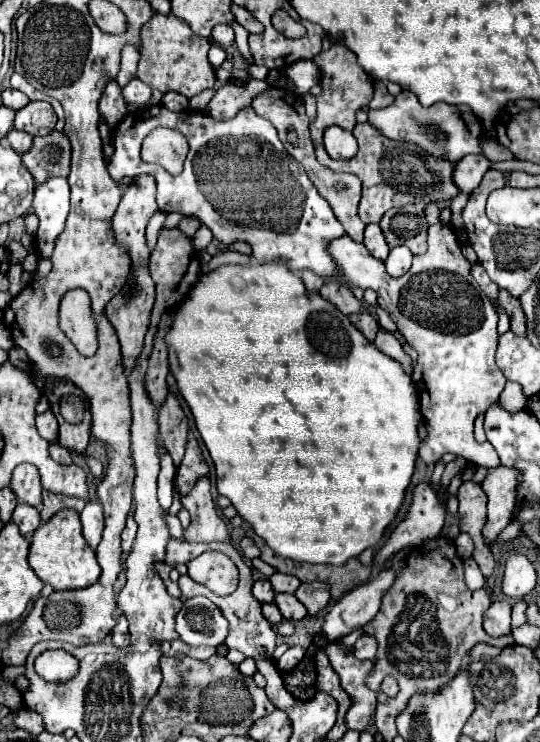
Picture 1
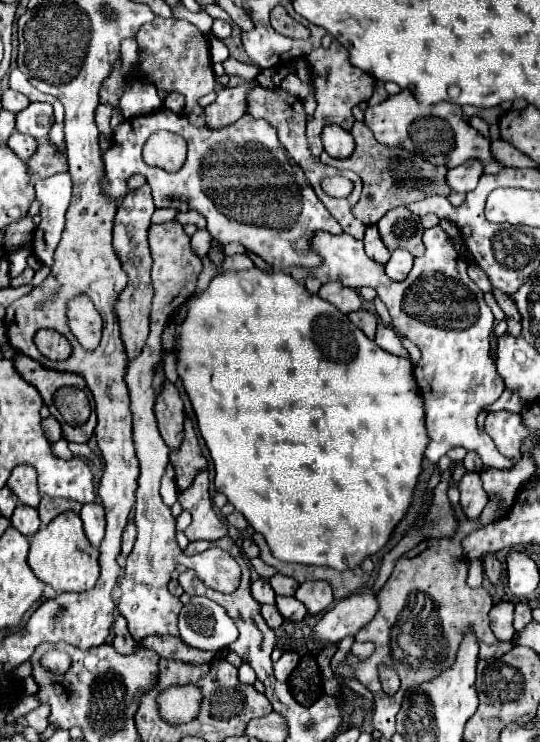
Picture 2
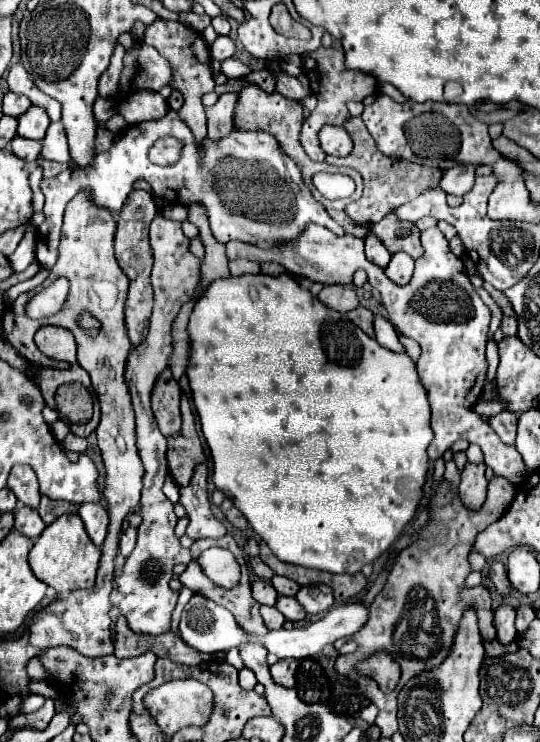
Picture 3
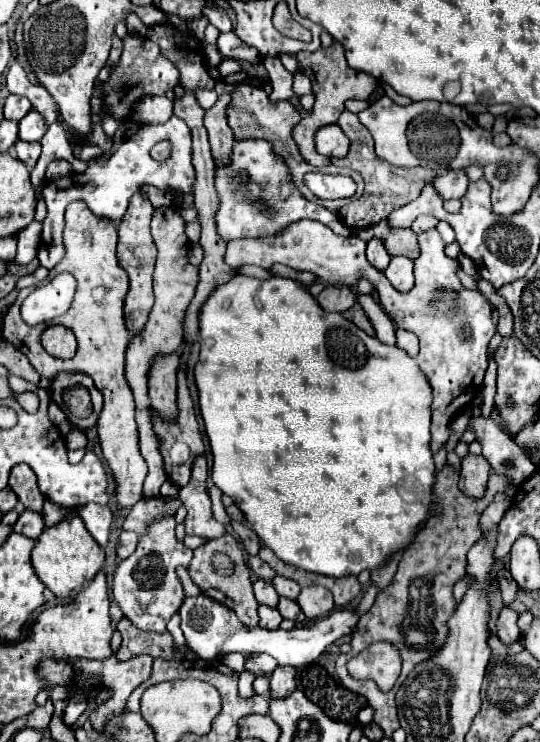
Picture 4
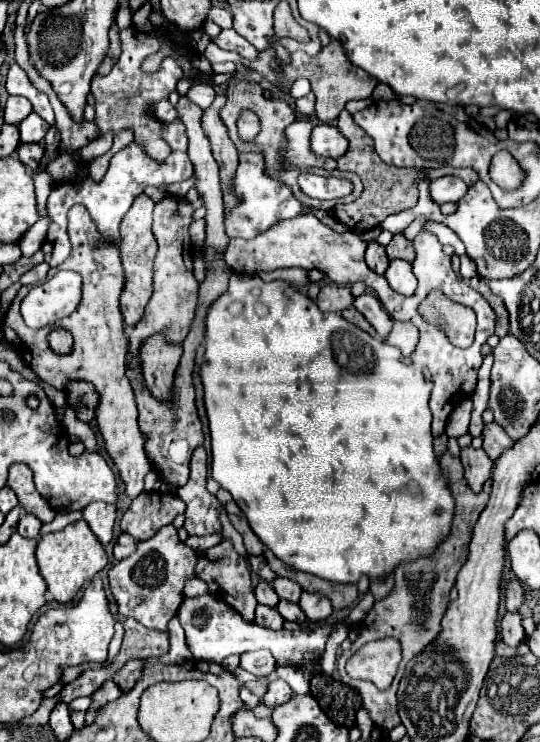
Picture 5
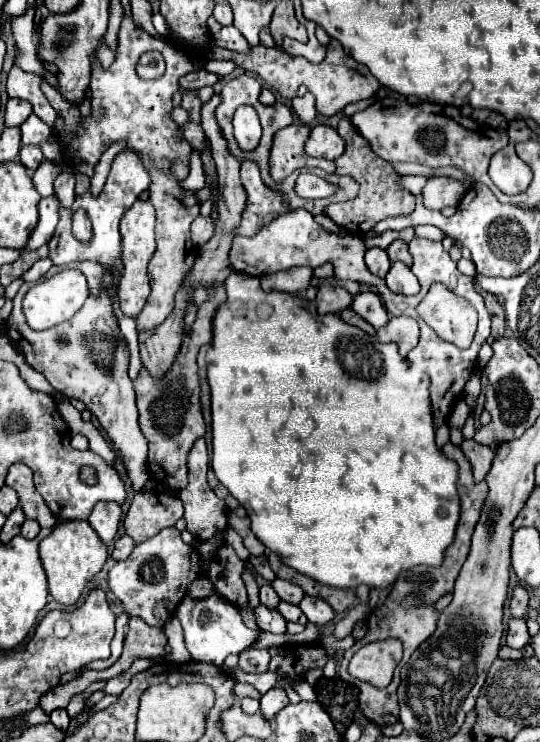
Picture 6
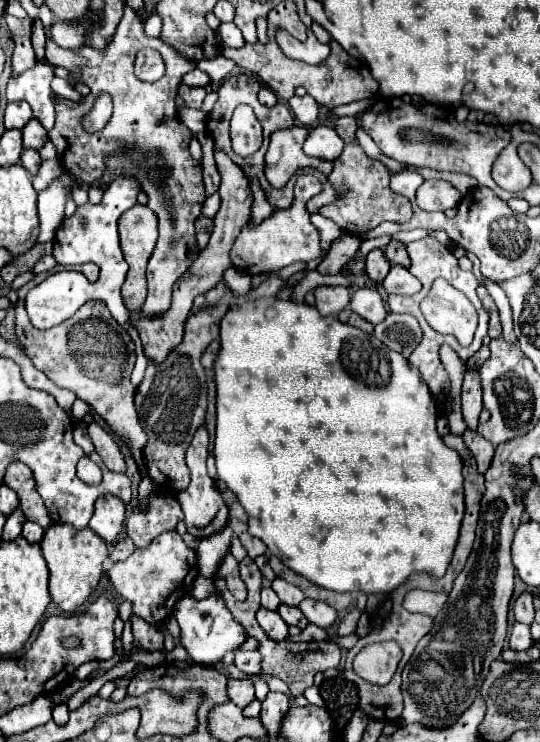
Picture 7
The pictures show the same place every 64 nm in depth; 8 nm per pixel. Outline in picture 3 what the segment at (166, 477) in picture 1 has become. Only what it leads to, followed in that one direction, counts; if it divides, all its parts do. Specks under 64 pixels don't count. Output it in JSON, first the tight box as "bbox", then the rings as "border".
{"bbox":[162,476,180,504],"border":[[[168,476],[168,480],[164,482],[164,488],[162,488],[162,490],[164,490],[164,496],[166,496],[172,504],[178,502],[178,490],[180,490],[180,486],[178,486],[170,476]]]}

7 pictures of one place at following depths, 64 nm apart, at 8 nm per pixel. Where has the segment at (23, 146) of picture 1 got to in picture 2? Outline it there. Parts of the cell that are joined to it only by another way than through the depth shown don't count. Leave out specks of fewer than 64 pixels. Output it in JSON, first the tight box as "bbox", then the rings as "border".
{"bbox":[8,132,38,162],"border":[[[14,132],[14,134],[10,136],[10,140],[8,140],[8,146],[16,152],[18,158],[22,158],[22,160],[26,162],[26,160],[30,160],[30,156],[36,152],[38,142],[32,140],[32,136],[24,136],[24,134],[20,134],[20,132]]]}

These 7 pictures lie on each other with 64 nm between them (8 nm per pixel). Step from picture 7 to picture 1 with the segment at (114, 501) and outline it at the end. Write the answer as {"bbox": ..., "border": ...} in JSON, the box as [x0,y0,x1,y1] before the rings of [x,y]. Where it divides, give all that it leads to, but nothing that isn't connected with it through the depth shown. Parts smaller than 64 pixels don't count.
{"bbox":[80,502,104,548],"border":[[[86,502],[84,510],[80,512],[80,520],[84,526],[84,538],[90,544],[90,548],[96,548],[102,540],[104,530],[104,514],[100,502]]]}

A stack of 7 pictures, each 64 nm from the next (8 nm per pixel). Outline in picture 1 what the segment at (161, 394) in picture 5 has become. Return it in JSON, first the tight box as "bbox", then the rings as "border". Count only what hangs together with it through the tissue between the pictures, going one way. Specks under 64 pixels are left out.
{"bbox":[158,392,188,464],"border":[[[168,392],[164,404],[158,406],[158,424],[168,454],[172,456],[174,464],[180,464],[188,436],[188,420],[180,402],[172,392]]]}

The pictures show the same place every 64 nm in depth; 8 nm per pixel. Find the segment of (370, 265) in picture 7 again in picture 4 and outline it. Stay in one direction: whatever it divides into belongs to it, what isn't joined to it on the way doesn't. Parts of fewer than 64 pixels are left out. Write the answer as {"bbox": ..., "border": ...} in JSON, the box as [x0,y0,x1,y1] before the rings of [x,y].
{"bbox":[366,238,390,270],"border":[[[372,238],[372,240],[368,242],[366,258],[368,258],[368,262],[370,262],[376,270],[386,270],[388,262],[390,262],[388,252],[384,252],[384,244],[382,244],[382,240],[378,240],[378,238]]]}

